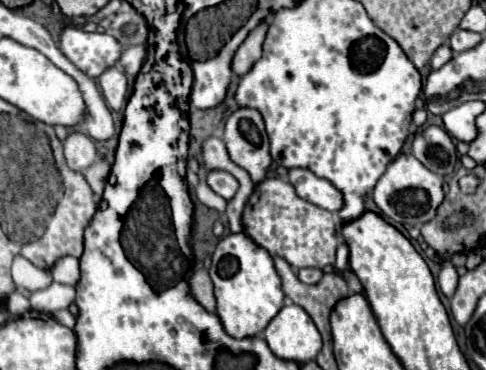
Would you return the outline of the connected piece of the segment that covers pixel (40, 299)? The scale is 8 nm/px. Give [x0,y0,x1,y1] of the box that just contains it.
[32,282,76,312]

